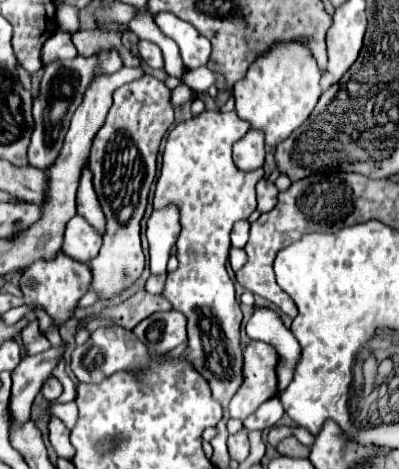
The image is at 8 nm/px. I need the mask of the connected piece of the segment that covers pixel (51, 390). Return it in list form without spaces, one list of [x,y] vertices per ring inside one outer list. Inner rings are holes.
[[[52,376],[52,378],[48,378],[48,380],[44,382],[44,386],[42,386],[40,392],[44,394],[46,400],[56,400],[56,398],[62,394],[62,384],[60,384],[60,380],[56,380],[56,378]]]

